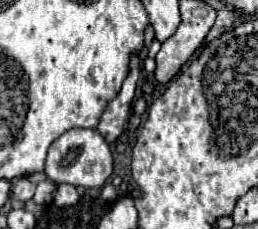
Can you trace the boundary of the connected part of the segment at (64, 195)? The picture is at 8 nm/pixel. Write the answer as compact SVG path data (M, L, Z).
M60 184L54 196L56 206L72 206L78 202L78 190L72 184Z

